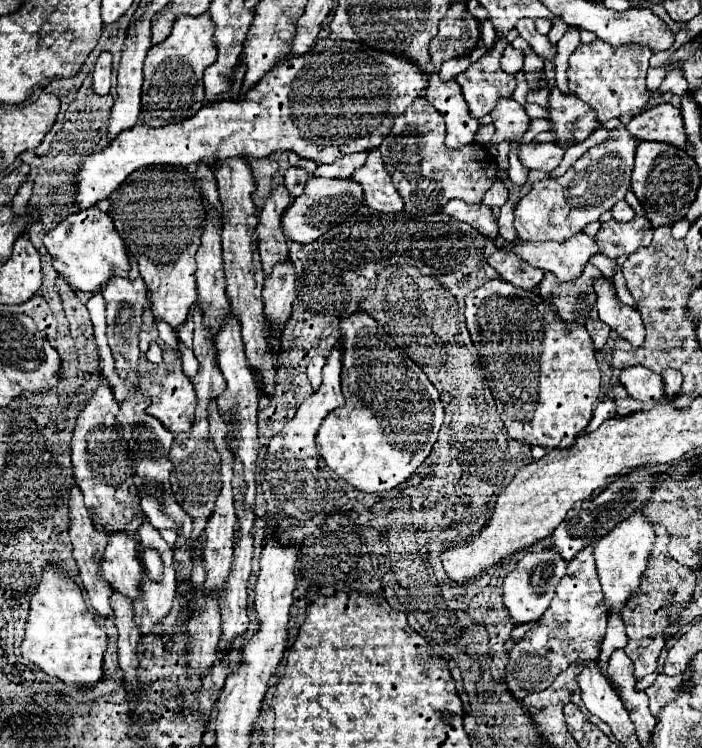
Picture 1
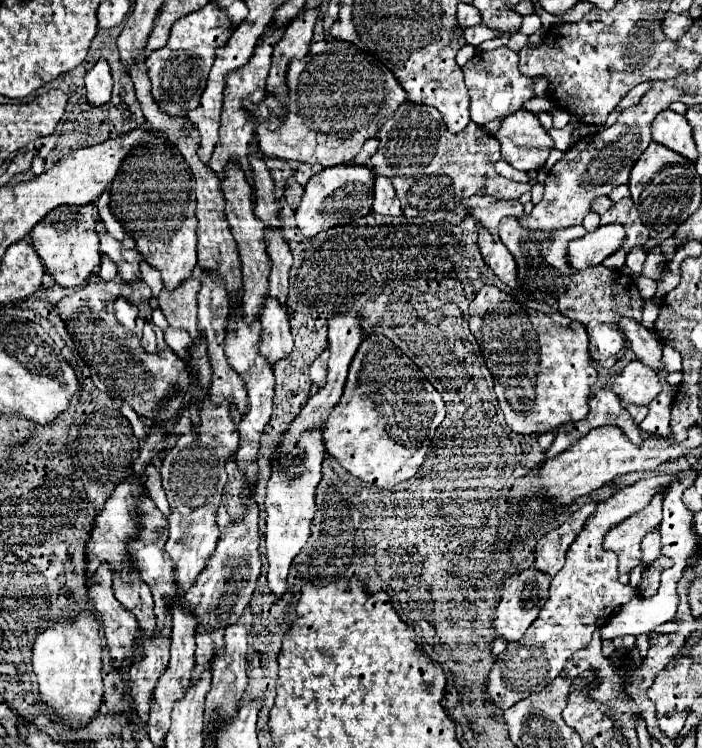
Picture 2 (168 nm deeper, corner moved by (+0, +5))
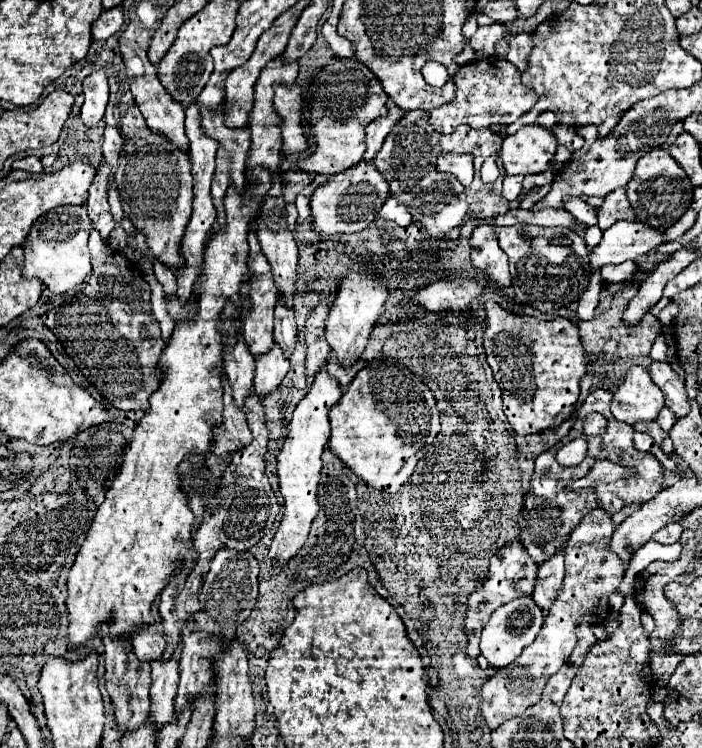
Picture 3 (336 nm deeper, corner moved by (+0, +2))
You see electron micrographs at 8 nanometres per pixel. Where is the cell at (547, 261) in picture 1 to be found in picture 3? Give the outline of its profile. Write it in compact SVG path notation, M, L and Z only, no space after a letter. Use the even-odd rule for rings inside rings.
M618 221L604 231L602 243L590 251L590 265L618 265L624 261L640 261L642 255L664 243L662 231L642 221Z

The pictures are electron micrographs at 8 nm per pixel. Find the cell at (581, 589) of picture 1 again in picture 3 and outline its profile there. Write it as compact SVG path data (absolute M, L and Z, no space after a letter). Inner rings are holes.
M590 511L574 529L574 533L570 533L564 549L564 585L550 609L550 615L544 617L544 625L534 645L530 645L530 649L524 649L510 669L496 673L482 687L482 715L490 731L498 729L504 721L522 715L540 699L548 679L570 657L578 641L574 631L582 621L598 625L604 623L604 619L610 615L608 597L614 593L624 577L624 561L610 549L610 537L614 535L614 531L616 527L612 525L612 519L606 515L606 511Z

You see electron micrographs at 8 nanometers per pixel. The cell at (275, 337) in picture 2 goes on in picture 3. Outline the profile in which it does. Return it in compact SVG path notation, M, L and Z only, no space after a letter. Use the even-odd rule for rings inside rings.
M274 345L272 353L266 353L266 357L256 359L256 377L254 377L254 393L258 397L266 397L274 393L284 379L284 375L290 369L290 361L282 357L282 349Z

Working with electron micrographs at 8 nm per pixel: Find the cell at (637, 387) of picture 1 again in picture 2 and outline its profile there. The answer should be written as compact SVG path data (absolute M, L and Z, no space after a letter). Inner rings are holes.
M640 360L630 362L622 374L616 376L612 392L616 396L620 396L622 404L640 404L640 406L648 406L658 394L660 394L662 386L660 380L656 376L656 372L642 364Z

